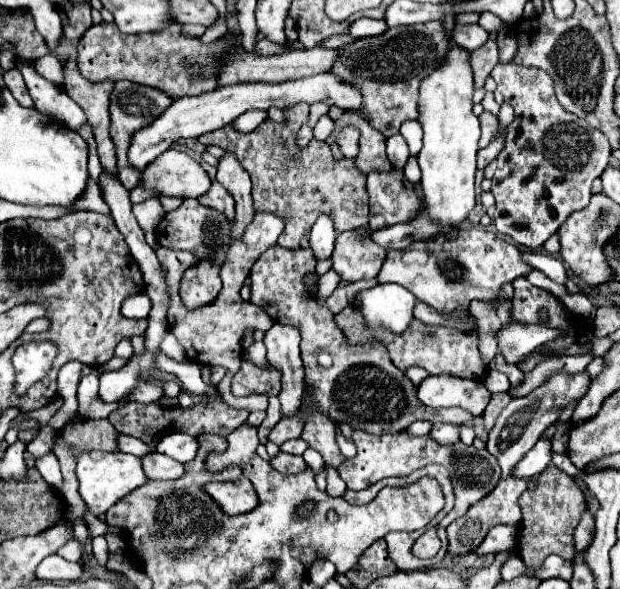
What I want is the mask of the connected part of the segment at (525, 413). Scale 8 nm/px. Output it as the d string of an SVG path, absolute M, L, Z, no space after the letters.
M585 371L577 373L577 375L555 373L545 385L537 387L529 395L511 399L511 403L499 415L493 431L489 433L489 441L487 441L487 451L499 461L499 467L503 471L501 479L507 479L511 475L511 469L515 467L515 463L519 463L519 459L523 459L523 455L537 443L541 433L557 419L559 407L567 405L573 399L581 399L587 389L589 389L589 377Z

